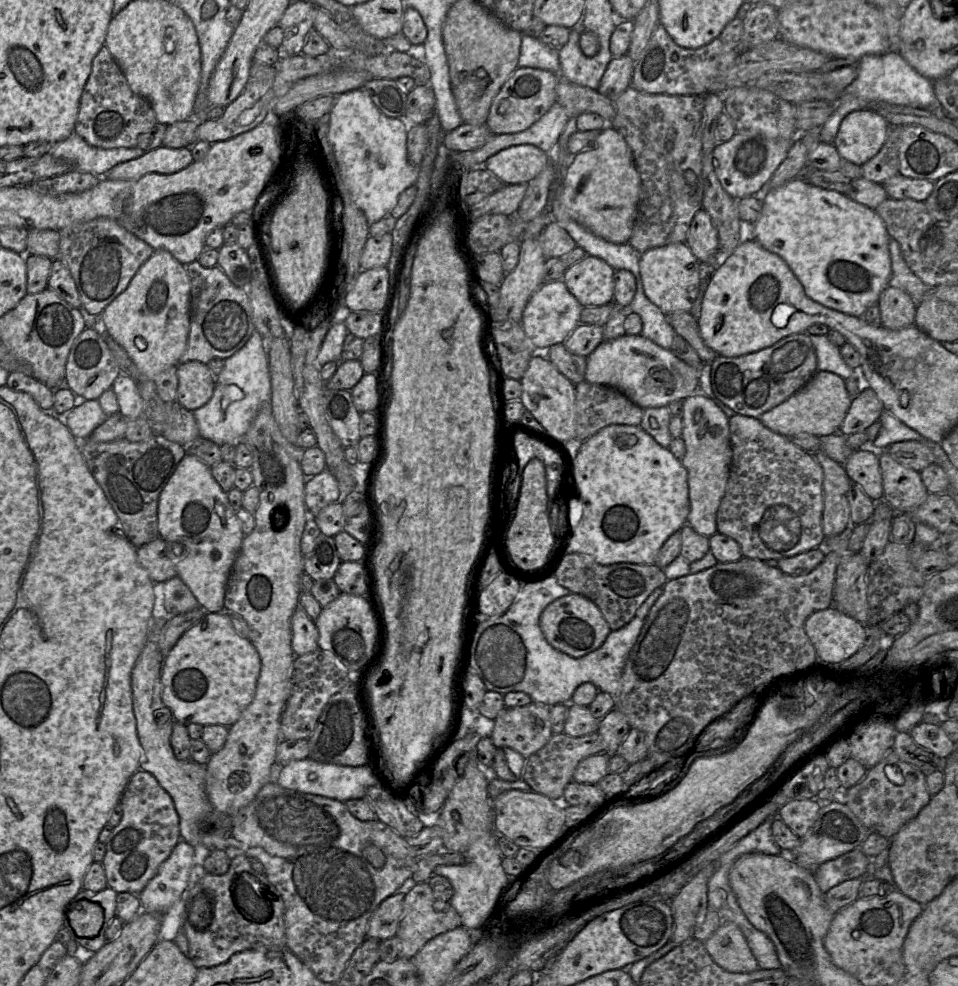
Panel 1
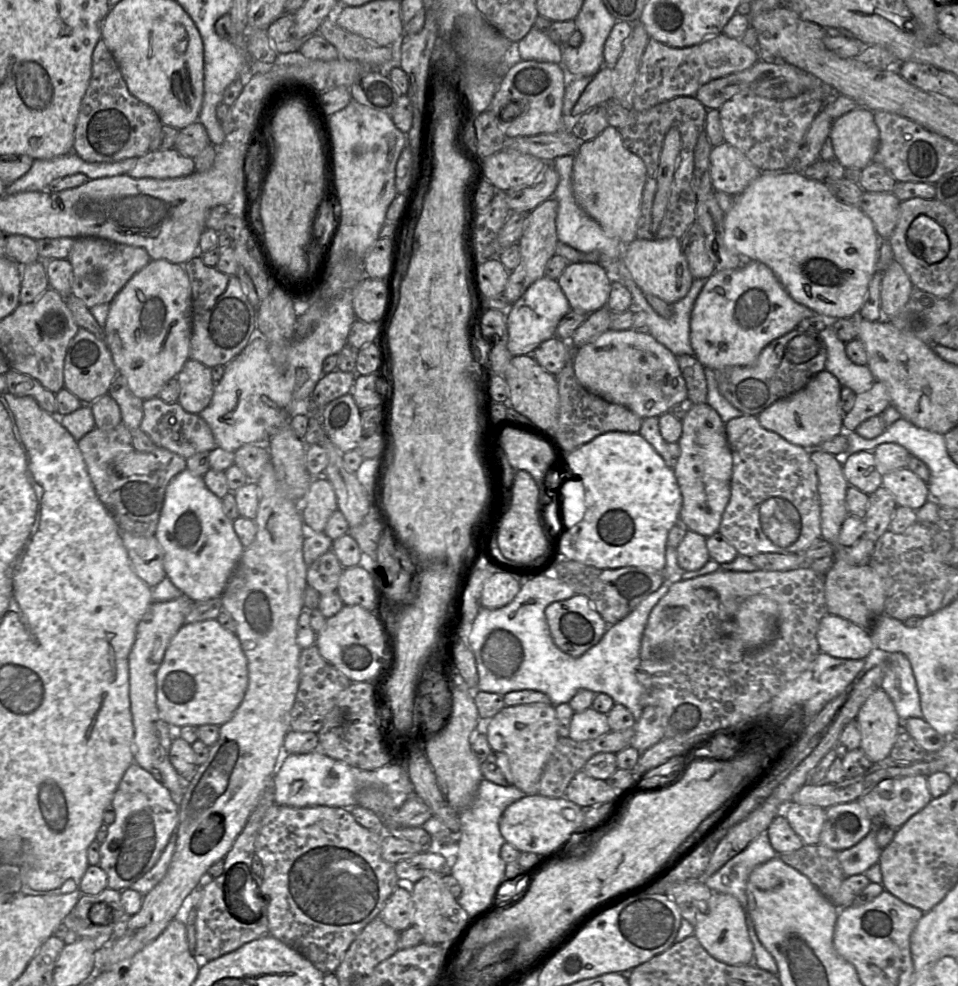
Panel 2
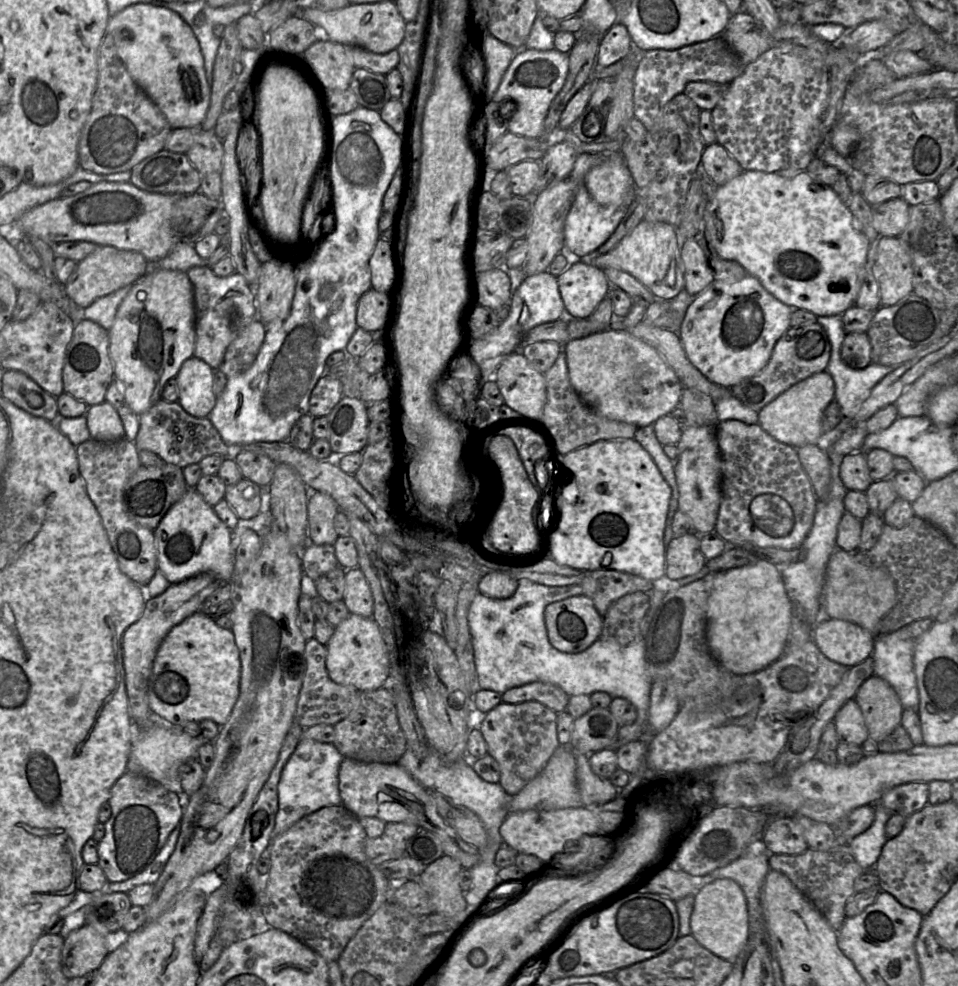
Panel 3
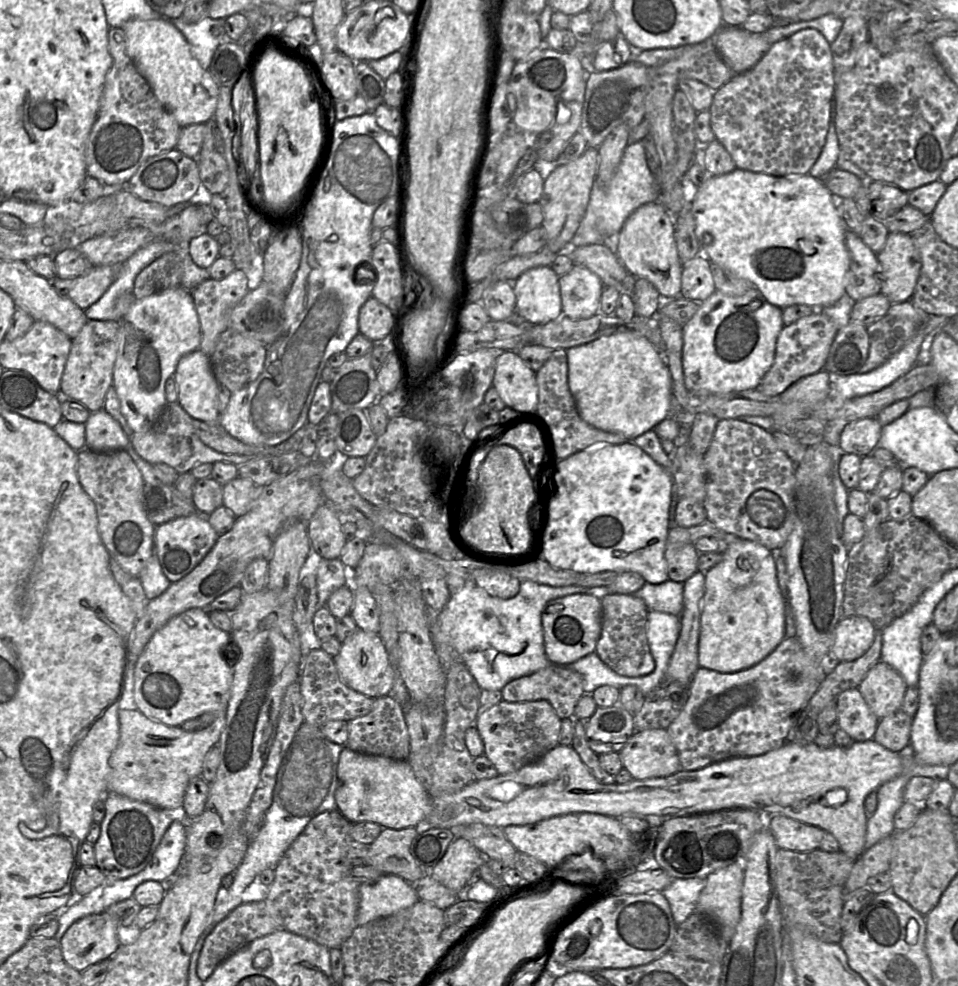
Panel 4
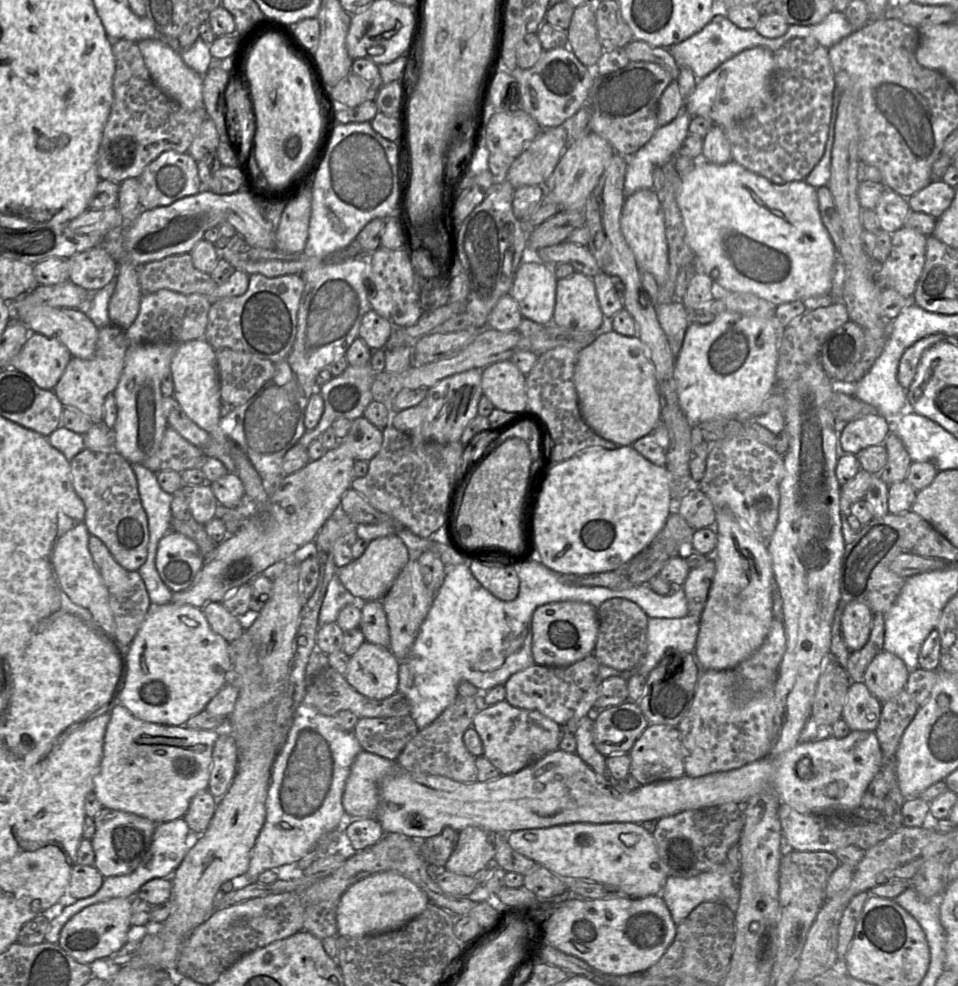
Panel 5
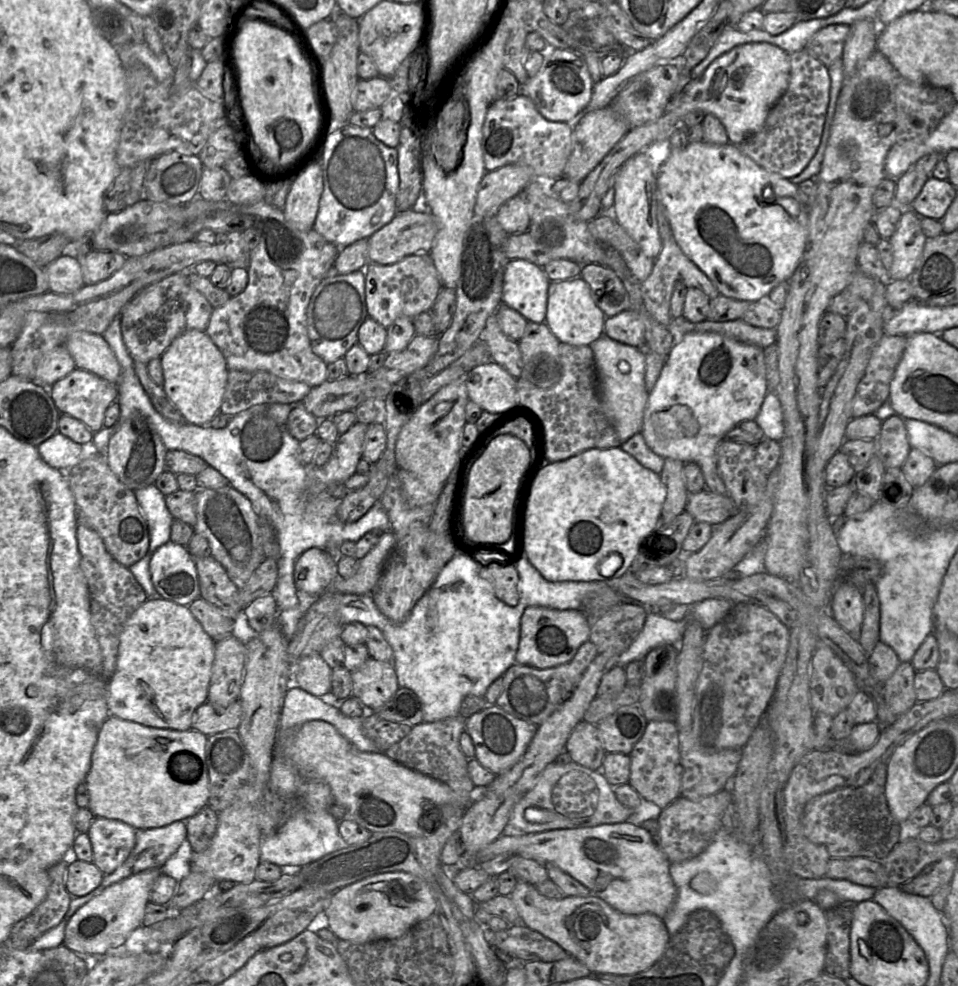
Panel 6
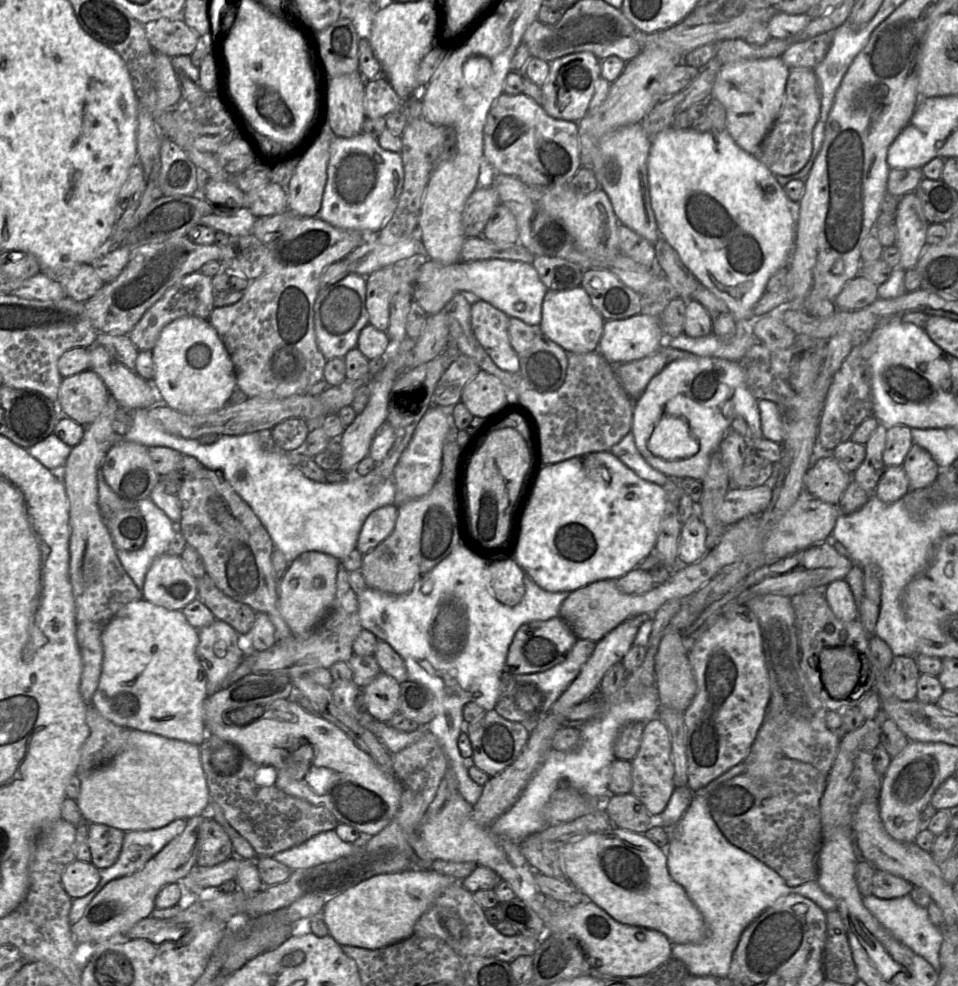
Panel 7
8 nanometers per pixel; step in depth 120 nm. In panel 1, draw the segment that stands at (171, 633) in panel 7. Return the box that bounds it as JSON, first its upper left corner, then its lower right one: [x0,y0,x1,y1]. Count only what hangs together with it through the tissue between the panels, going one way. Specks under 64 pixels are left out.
[161,612,261,727]

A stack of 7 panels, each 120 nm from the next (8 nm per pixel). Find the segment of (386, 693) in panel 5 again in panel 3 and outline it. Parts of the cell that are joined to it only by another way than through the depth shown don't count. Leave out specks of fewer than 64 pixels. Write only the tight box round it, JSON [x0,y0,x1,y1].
[326,614,390,691]

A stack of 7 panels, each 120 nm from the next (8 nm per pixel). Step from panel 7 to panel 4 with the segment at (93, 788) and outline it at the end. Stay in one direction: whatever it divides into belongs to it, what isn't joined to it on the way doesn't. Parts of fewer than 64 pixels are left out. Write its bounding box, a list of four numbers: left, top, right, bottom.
[108,708,226,812]

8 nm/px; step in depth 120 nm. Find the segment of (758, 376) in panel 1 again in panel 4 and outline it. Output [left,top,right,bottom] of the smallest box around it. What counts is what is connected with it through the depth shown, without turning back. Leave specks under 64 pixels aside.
[755,309,837,396]

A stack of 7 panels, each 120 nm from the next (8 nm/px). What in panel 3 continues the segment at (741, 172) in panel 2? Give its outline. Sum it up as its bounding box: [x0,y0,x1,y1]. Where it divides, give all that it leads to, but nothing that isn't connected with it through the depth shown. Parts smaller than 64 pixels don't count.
[701,143,745,186]

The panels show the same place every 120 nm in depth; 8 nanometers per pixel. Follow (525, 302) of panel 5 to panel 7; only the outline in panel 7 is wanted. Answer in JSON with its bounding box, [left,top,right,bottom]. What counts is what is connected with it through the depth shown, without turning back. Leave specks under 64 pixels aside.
[412,259,547,327]

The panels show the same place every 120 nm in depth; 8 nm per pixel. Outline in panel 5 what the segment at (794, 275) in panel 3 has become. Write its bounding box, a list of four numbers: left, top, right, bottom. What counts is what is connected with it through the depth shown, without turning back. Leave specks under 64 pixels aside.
[677,158,837,306]

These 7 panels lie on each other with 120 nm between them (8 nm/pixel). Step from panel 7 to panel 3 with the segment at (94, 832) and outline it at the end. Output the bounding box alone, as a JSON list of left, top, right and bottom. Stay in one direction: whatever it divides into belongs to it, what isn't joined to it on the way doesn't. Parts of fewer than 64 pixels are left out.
[98,771,184,882]

